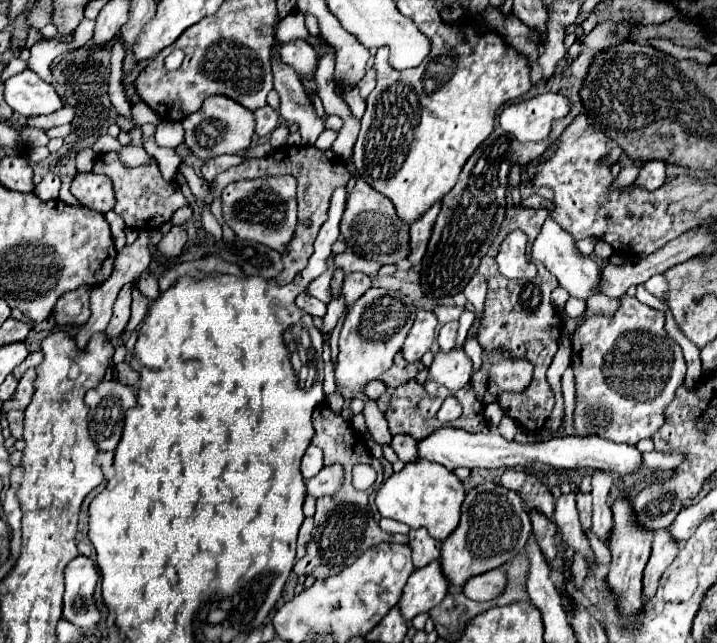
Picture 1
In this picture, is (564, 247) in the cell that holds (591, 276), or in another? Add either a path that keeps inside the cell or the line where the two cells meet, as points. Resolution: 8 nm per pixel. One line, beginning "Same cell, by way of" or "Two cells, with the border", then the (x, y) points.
Same cell, by way of (592, 278), (583, 280)

